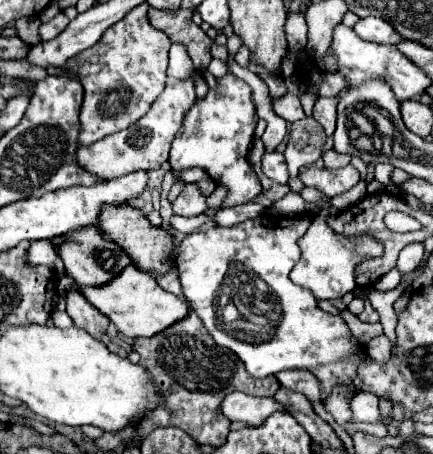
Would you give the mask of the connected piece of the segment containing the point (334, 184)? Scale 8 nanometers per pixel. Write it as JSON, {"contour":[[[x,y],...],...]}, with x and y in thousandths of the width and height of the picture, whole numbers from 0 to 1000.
{"contour":[[[808,361],[794,366],[794,370],[781,370],[781,374],[721,366],[702,379],[693,379],[693,396],[702,401],[702,410],[734,414],[753,432],[771,436],[771,432],[808,419],[813,410],[822,410],[831,401],[831,379]]]}

